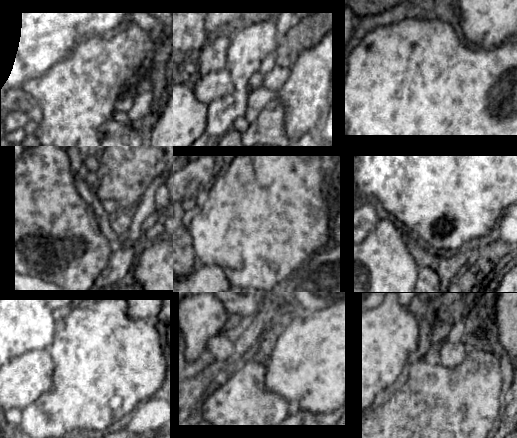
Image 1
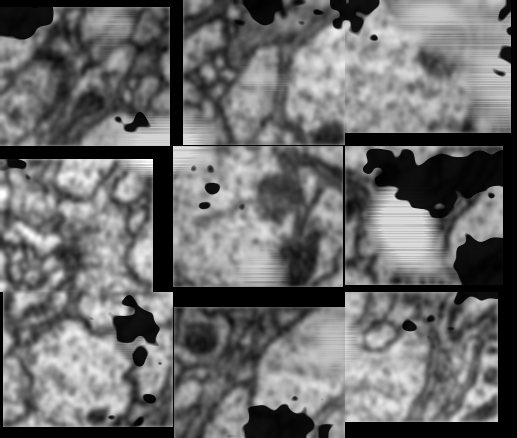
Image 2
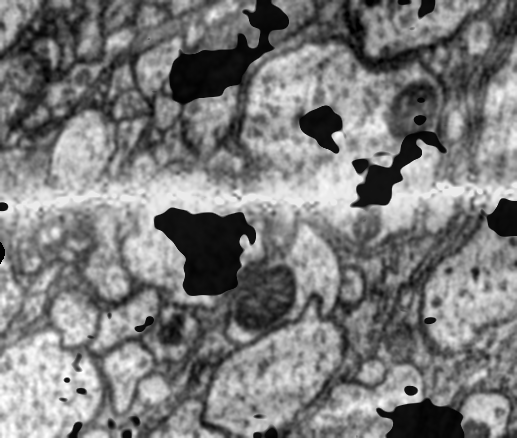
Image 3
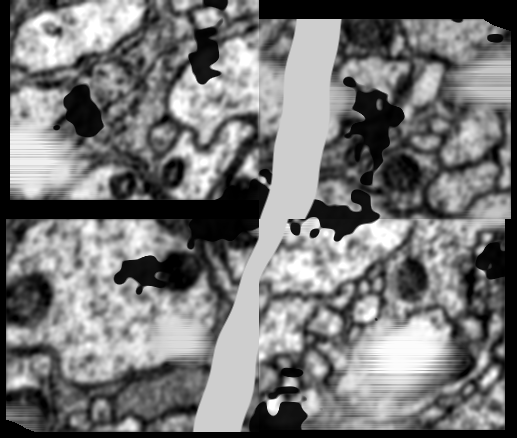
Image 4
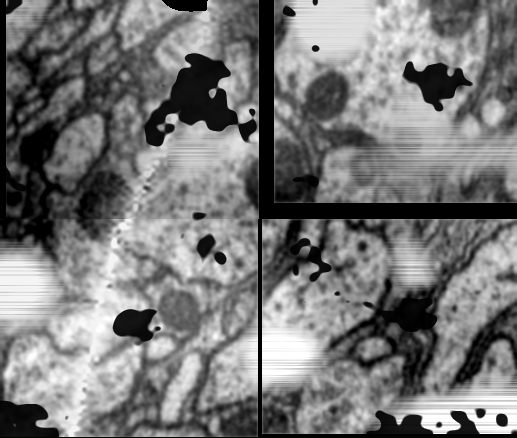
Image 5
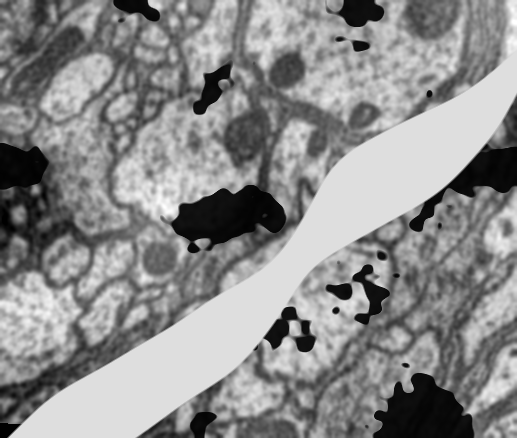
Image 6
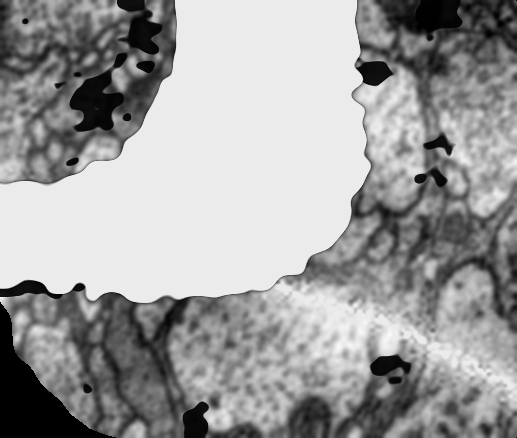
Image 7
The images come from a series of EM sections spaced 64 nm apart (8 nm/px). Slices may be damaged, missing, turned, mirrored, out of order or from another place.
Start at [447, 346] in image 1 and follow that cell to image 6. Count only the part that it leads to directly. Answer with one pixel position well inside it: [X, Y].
[397, 338]

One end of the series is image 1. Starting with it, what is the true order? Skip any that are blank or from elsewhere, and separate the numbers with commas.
1, 3, 7, 2, 6, 4, 5

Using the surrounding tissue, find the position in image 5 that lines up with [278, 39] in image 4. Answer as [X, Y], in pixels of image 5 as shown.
[297, 389]

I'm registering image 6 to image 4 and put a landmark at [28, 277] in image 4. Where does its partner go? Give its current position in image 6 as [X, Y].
[441, 29]

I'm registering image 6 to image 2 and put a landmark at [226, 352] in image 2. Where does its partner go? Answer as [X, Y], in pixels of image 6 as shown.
[183, 270]

